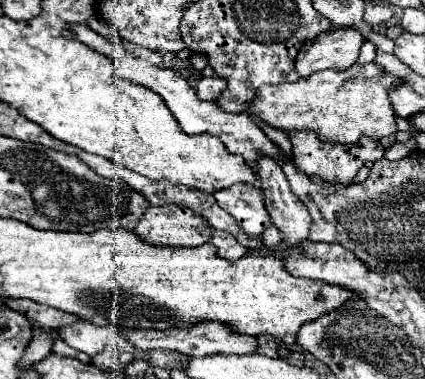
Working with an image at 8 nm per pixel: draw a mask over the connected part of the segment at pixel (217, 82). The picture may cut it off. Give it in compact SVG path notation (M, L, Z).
M217 74L209 78L201 78L197 84L197 96L205 100L217 100L223 90L225 90L225 80L219 78Z

